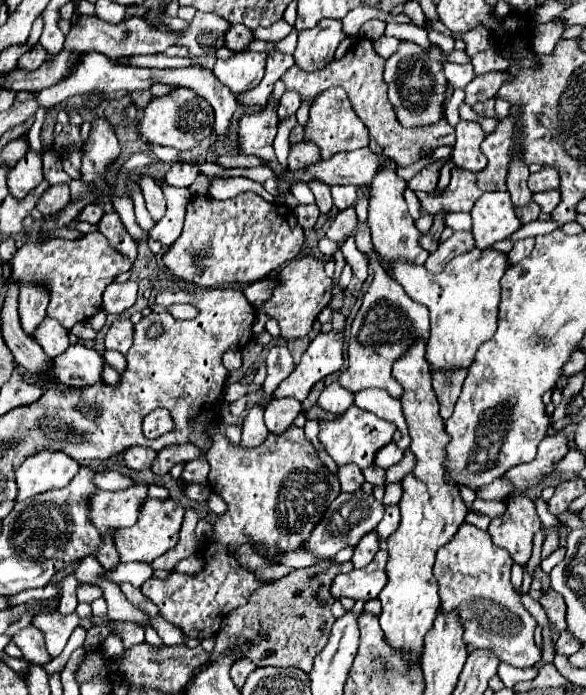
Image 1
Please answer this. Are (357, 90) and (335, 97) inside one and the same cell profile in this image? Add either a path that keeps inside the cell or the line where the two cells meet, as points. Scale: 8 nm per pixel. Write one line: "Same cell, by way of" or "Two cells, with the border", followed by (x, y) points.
Two cells, with the border (311, 102), (314, 102), (314, 99), (320, 93), (323, 93), (330, 87), (343, 87), (352, 104), (353, 112), (356, 113), (369, 131), (369, 147)

